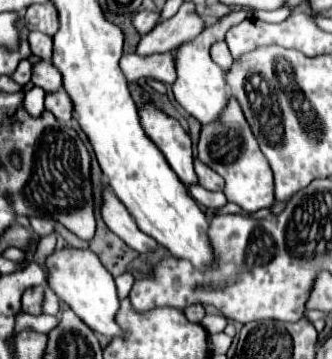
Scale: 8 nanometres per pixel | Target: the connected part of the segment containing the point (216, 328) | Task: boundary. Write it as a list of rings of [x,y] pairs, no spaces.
[[[206,314],[201,321],[202,326],[209,335],[223,332],[227,323],[228,320],[222,314]]]

